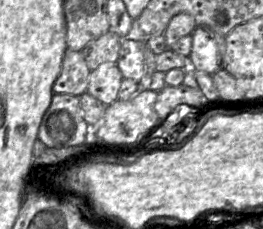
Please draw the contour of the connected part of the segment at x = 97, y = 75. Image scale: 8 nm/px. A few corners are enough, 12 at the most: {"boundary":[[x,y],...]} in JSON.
{"boundary":[[116,63],[90,72],[87,92],[105,105],[118,100],[123,76]]}

